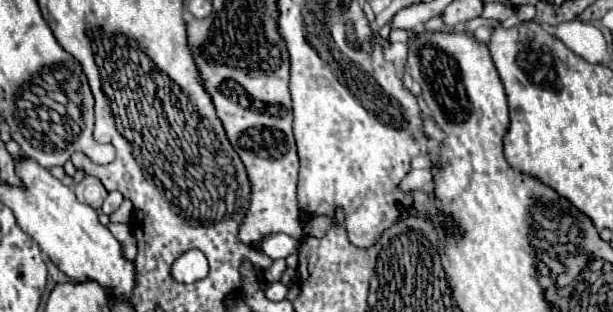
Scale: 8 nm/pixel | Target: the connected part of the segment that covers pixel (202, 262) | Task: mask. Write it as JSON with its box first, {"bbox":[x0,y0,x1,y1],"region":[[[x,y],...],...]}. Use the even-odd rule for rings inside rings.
{"bbox":[172,250,208,284],"region":[[[200,250],[184,252],[172,266],[172,276],[178,282],[186,282],[186,284],[202,280],[206,274],[208,274],[208,262]]]}

